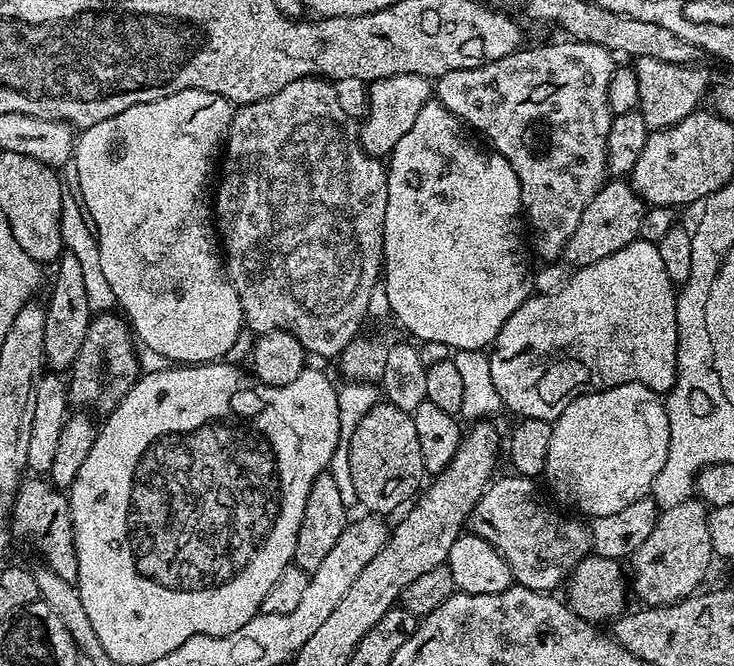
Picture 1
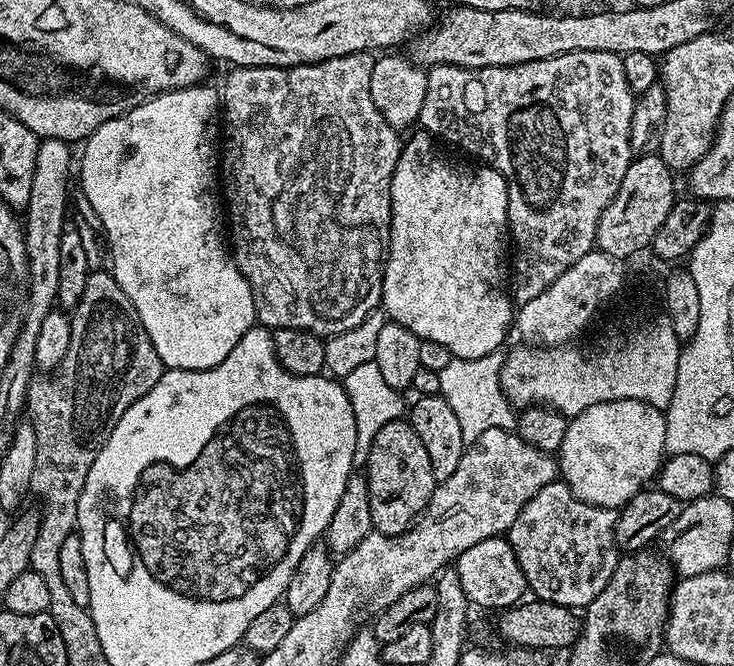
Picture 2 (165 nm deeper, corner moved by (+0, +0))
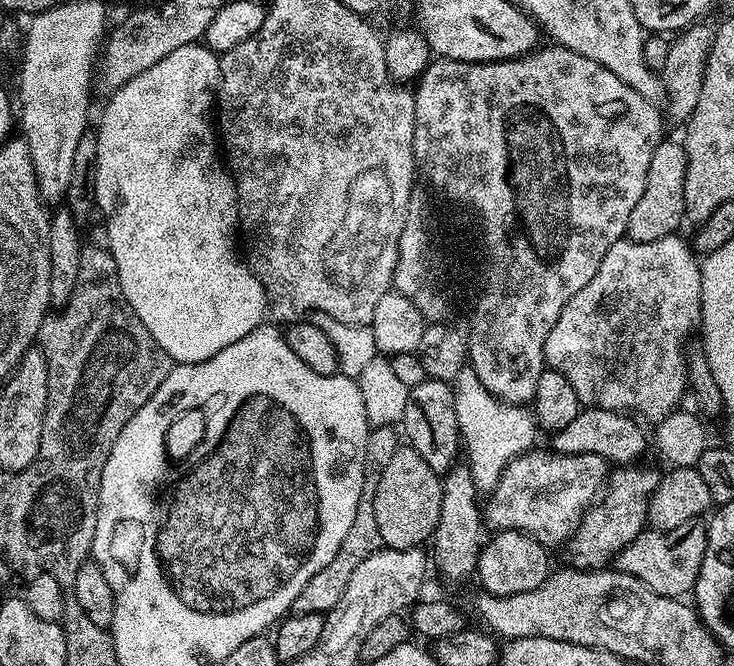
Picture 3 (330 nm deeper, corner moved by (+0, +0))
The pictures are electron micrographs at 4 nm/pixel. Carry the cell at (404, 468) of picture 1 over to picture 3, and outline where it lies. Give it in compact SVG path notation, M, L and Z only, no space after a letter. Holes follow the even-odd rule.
M402 444L383 470L374 496L374 518L377 519L383 545L390 549L412 549L425 545L437 528L443 488L441 475L431 470L416 450Z

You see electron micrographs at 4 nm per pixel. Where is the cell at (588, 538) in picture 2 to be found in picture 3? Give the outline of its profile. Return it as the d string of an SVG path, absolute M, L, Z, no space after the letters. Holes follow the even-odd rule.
M616 466L611 469L610 487L603 493L599 503L585 512L574 534L566 541L566 549L572 555L571 567L603 569L607 560L608 563L615 561L620 551L630 542L634 542L640 532L645 531L648 524L648 503L652 491L658 486L661 473L636 467L640 466Z

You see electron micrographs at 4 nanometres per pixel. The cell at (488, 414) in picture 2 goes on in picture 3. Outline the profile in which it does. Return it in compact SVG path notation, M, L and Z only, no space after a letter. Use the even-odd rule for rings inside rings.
M465 366L453 381L455 414L468 469L475 478L477 491L488 494L496 488L501 475L514 457L535 447L538 425L529 409L508 404L490 394L470 366Z

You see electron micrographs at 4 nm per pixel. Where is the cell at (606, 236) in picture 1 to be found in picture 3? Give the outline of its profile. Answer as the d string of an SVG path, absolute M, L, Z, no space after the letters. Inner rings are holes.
M665 138L654 150L654 158L650 158L650 174L646 178L646 190L642 190L642 198L634 210L630 210L627 239L638 242L654 242L658 238L666 238L677 231L679 224L685 223L684 191L686 190L686 150L679 139Z

